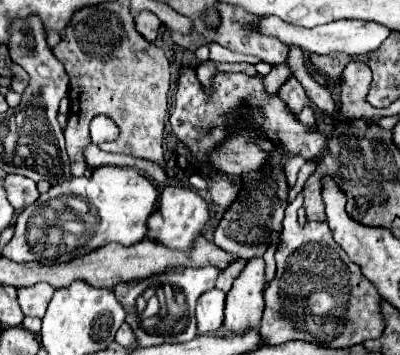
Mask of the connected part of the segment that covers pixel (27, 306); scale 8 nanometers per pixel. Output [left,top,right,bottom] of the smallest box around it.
[16,284,54,318]

